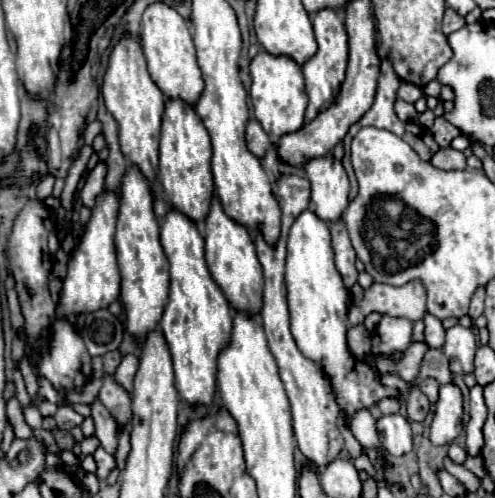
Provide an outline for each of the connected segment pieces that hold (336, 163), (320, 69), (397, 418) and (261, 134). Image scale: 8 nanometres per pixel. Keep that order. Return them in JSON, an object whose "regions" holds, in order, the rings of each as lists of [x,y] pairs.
{"regions":[[[[326,154],[312,158],[308,164],[304,164],[304,170],[312,186],[312,208],[316,216],[326,222],[338,220],[348,206],[350,192],[350,182],[346,170],[342,168],[342,162],[332,154]]],[[[322,8],[312,16],[312,24],[314,24],[314,36],[318,42],[318,52],[302,64],[302,74],[306,80],[306,94],[310,98],[305,112],[306,122],[312,121],[318,116],[318,112],[326,110],[332,104],[340,84],[344,82],[344,72],[346,72],[346,62],[348,62],[348,34],[344,30],[344,24],[338,12],[332,8]]],[[[388,414],[376,422],[380,444],[394,456],[402,456],[412,450],[412,430],[402,414]]],[[[250,120],[248,122],[248,126],[246,126],[246,144],[248,144],[248,150],[256,158],[262,158],[266,154],[266,150],[270,148],[272,142],[270,142],[268,134],[262,130],[258,120]]]]}

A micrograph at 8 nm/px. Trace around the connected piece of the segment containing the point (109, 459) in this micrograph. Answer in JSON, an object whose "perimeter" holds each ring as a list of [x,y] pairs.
{"perimeter":[[[98,448],[98,450],[94,452],[94,460],[96,460],[96,466],[98,466],[98,472],[96,472],[98,480],[104,480],[104,478],[116,468],[114,456],[112,456],[110,452],[106,452],[104,448]]]}

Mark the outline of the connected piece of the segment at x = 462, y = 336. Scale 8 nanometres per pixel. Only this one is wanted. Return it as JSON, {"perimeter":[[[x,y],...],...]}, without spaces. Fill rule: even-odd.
{"perimeter":[[[460,324],[446,330],[444,354],[450,362],[450,370],[456,374],[470,374],[474,370],[474,352],[478,348],[476,336],[470,328]]]}

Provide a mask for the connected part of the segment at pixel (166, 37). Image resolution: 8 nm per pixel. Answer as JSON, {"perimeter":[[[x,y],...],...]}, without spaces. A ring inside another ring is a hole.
{"perimeter":[[[154,2],[144,10],[142,16],[142,34],[140,34],[142,50],[148,62],[148,72],[152,80],[158,84],[158,88],[168,96],[168,98],[182,98],[188,104],[196,104],[200,92],[204,90],[204,80],[200,66],[196,62],[196,50],[192,44],[190,28],[186,18],[178,14],[172,6],[164,2]]]}

